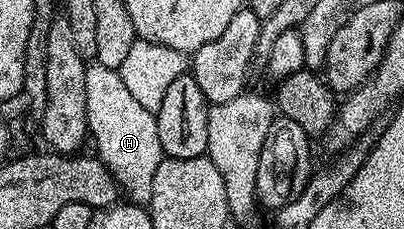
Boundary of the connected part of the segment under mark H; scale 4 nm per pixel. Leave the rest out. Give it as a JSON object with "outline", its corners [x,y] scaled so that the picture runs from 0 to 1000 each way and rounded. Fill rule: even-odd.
{"outline":[[[228,271],[210,319],[210,476],[215,568],[233,616],[240,690],[275,742],[297,838],[322,882],[371,891],[379,860],[379,769],[408,690],[399,598],[389,598],[386,489],[359,476],[324,419],[292,310]]]}

